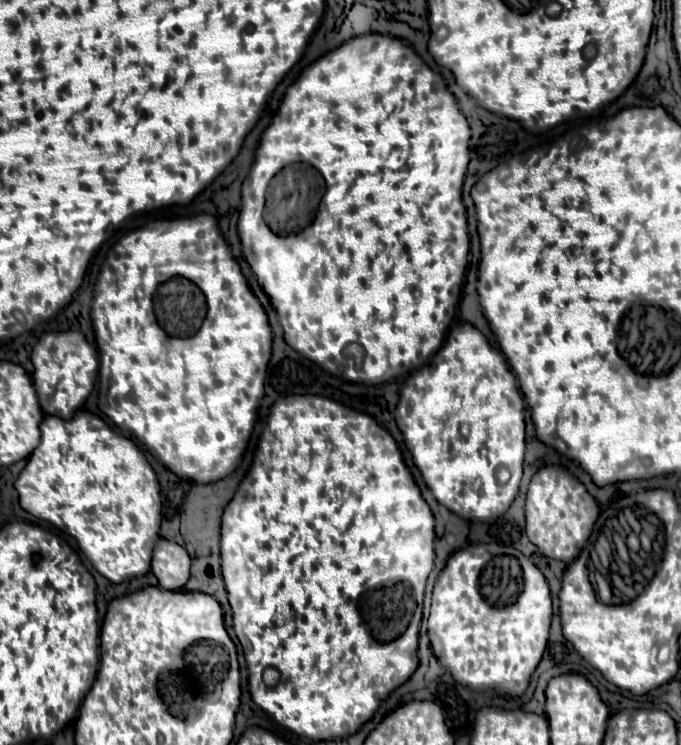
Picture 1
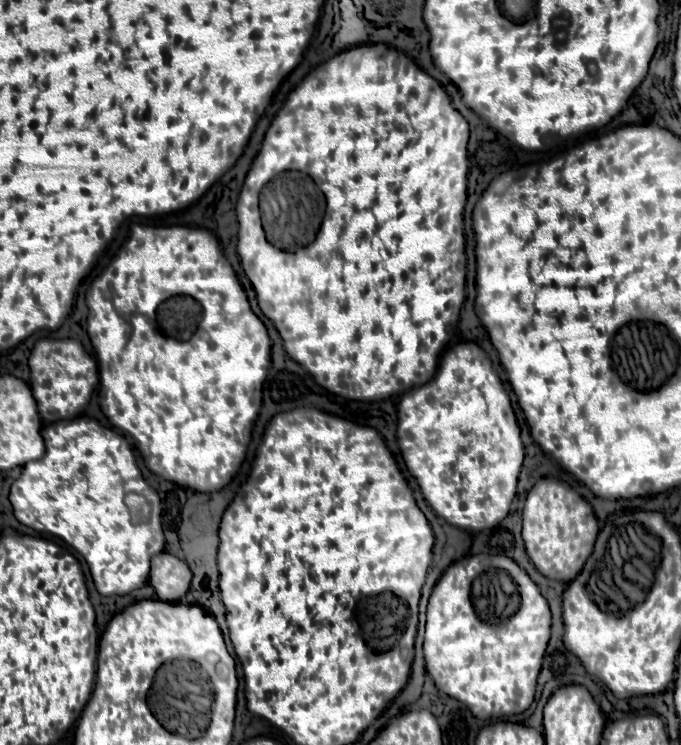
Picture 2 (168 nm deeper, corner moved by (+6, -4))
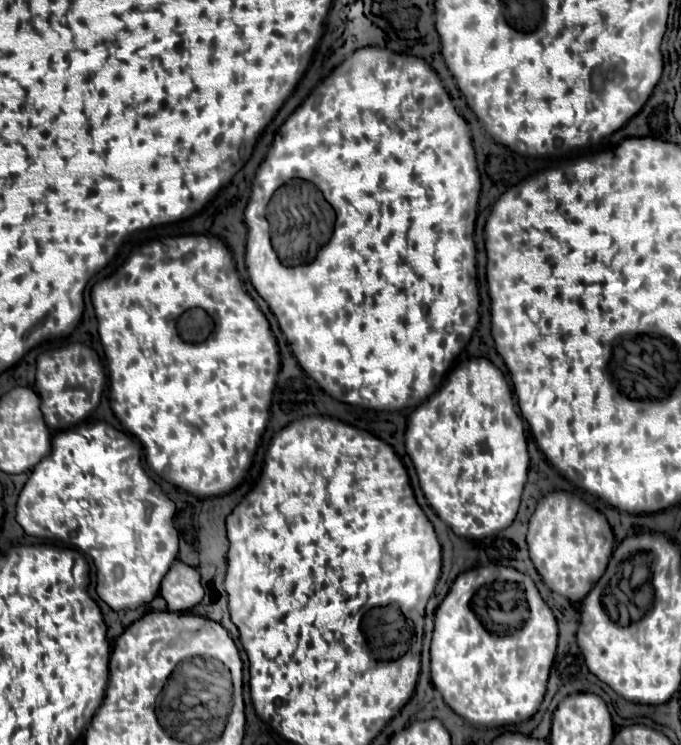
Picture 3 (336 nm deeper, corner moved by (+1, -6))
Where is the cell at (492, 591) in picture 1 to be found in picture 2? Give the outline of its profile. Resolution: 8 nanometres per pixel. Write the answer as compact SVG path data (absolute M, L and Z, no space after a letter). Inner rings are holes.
M476 554L454 562L434 586L426 618L424 660L440 692L462 702L480 720L530 708L552 618L546 598L514 560Z

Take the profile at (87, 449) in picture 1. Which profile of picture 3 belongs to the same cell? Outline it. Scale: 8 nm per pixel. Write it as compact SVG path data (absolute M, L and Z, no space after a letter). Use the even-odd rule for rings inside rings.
M105 422L61 430L53 436L51 444L51 454L33 468L19 494L17 522L31 536L61 540L91 556L97 568L97 594L113 610L129 610L151 602L159 592L163 576L177 558L180 534L174 525L176 506L145 474L139 446L125 432Z

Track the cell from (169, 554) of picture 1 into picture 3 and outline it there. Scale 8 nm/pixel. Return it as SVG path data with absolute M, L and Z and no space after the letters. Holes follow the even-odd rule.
M179 560L173 562L161 582L161 596L169 604L171 612L187 612L203 598L203 586L199 582L197 568L191 568Z

